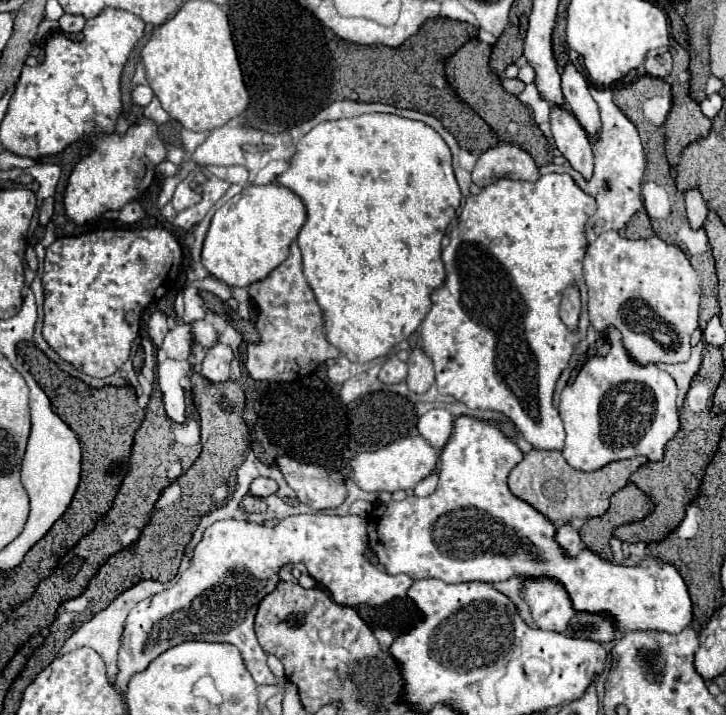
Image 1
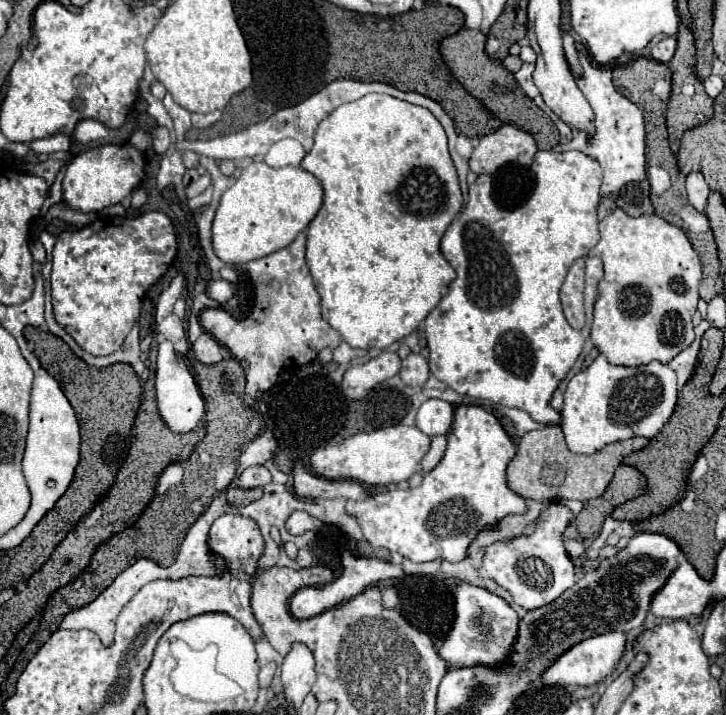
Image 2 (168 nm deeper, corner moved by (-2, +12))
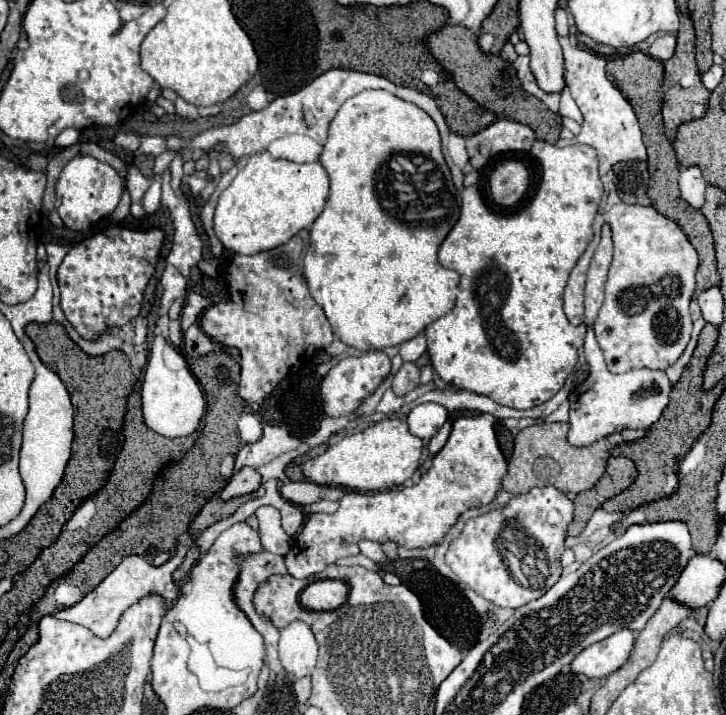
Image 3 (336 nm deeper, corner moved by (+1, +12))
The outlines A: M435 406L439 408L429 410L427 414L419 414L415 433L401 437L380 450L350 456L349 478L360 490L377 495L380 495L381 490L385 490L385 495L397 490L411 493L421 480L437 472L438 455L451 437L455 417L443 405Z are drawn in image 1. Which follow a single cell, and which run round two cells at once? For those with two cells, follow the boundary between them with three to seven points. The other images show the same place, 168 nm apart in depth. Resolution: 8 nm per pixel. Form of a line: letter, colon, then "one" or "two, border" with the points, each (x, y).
A: two, border (416, 432), (422, 435), (439, 451)

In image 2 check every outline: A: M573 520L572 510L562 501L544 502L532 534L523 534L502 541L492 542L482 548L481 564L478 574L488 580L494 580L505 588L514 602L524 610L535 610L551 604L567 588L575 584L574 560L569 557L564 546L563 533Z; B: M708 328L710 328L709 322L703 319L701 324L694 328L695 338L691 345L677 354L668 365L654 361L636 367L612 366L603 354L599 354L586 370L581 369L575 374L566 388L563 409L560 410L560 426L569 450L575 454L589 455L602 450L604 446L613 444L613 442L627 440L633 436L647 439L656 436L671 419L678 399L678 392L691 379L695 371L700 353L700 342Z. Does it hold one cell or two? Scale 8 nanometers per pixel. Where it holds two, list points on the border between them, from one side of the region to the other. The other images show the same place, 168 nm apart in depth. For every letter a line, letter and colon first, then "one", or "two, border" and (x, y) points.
A: one
B: two, border (668, 364), (676, 376), (676, 388), (678, 391)

